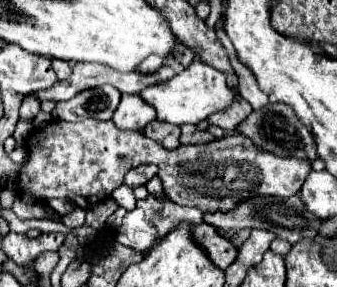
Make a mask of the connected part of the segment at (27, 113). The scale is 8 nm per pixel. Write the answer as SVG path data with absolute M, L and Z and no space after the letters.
M29 94L24 97L21 103L19 116L23 120L32 122L40 111L40 102L38 98L34 94Z

